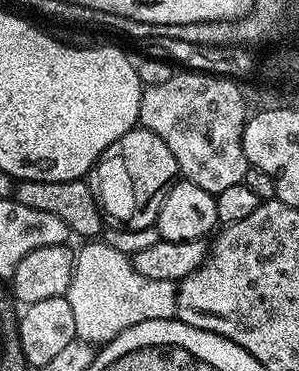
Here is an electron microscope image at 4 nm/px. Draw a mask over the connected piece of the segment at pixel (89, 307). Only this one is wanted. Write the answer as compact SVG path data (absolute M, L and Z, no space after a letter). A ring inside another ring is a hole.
M88 239L79 250L75 250L76 262L72 268L70 287L66 294L74 315L74 327L77 338L88 342L93 347L105 345L114 339L126 327L134 327L134 323L142 323L146 319L173 319L176 317L176 287L177 282L166 279L145 279L134 271L132 258L122 251L114 251L102 239Z

